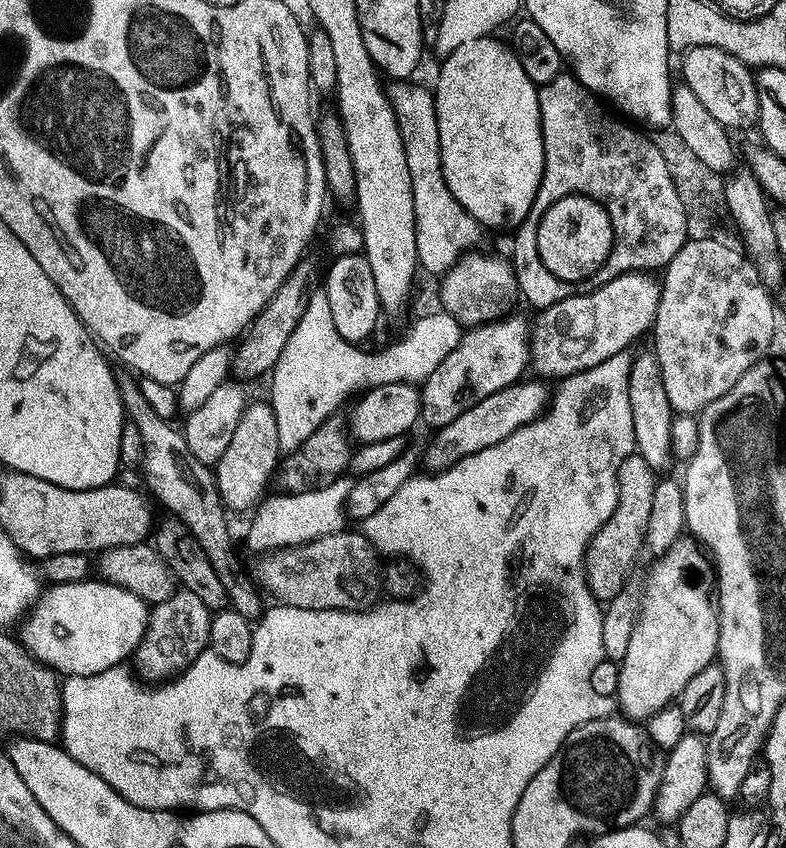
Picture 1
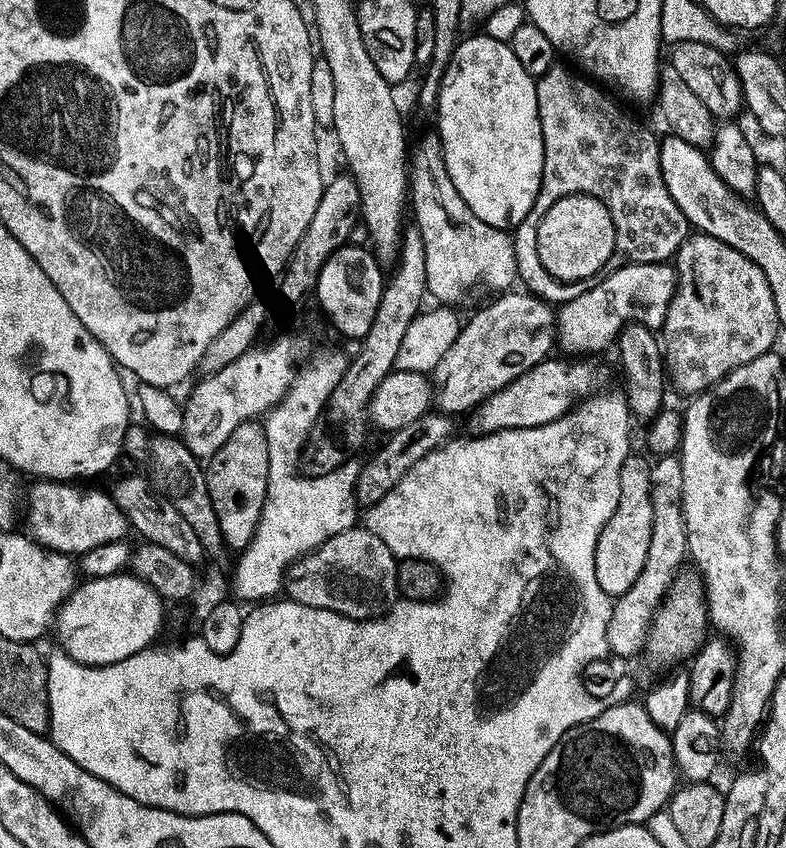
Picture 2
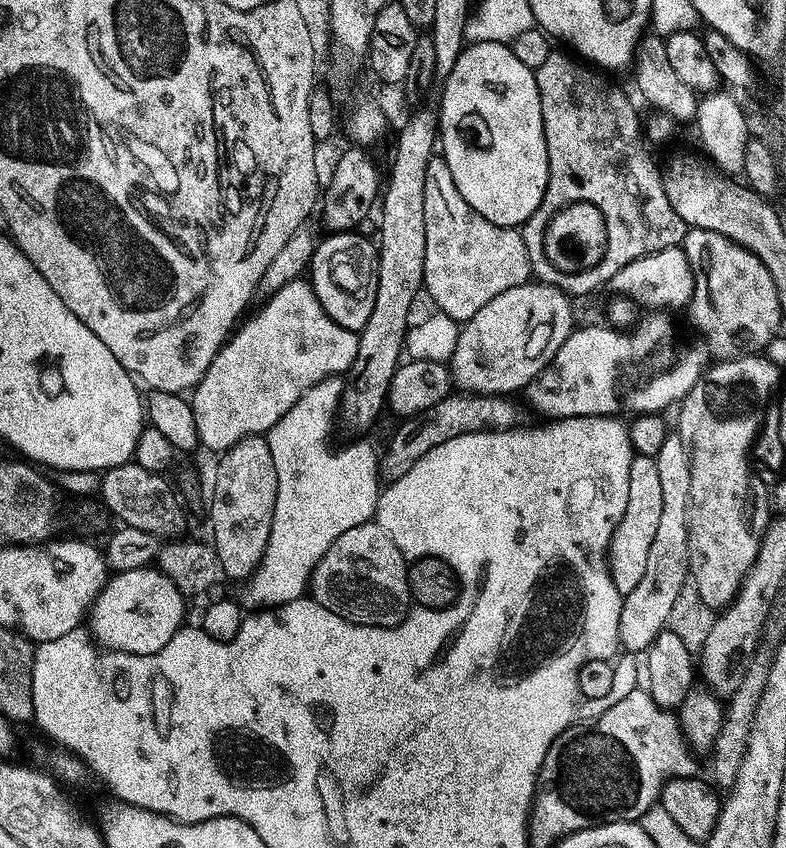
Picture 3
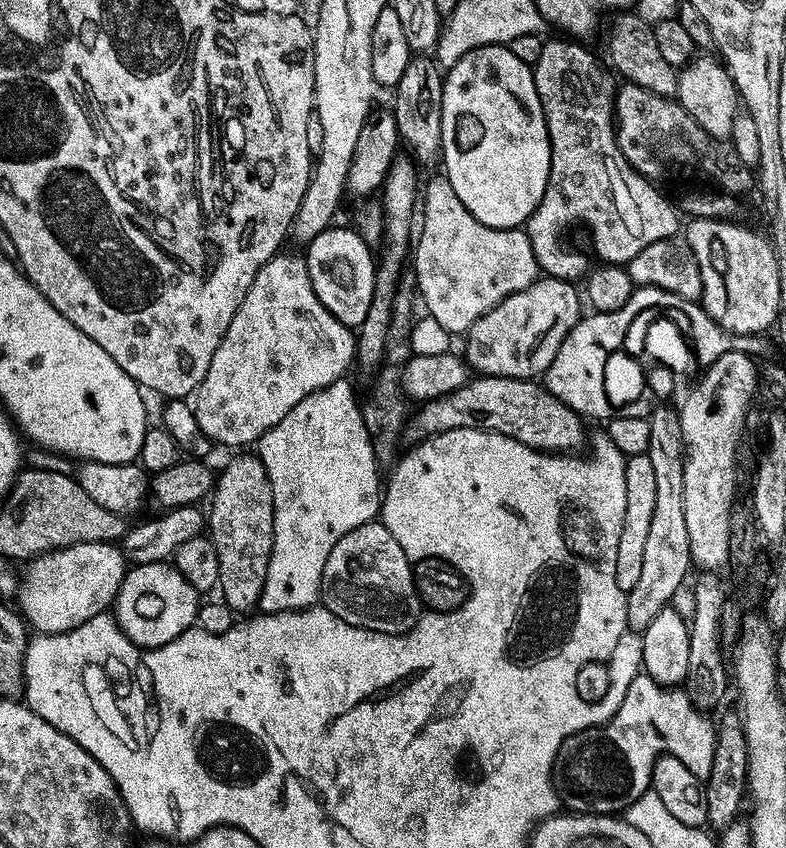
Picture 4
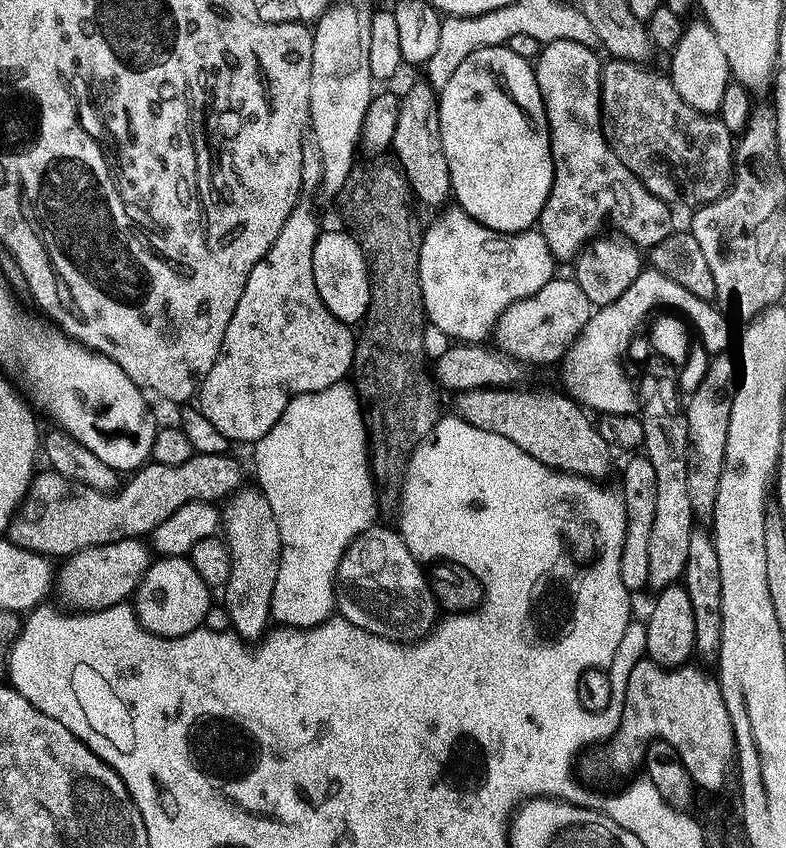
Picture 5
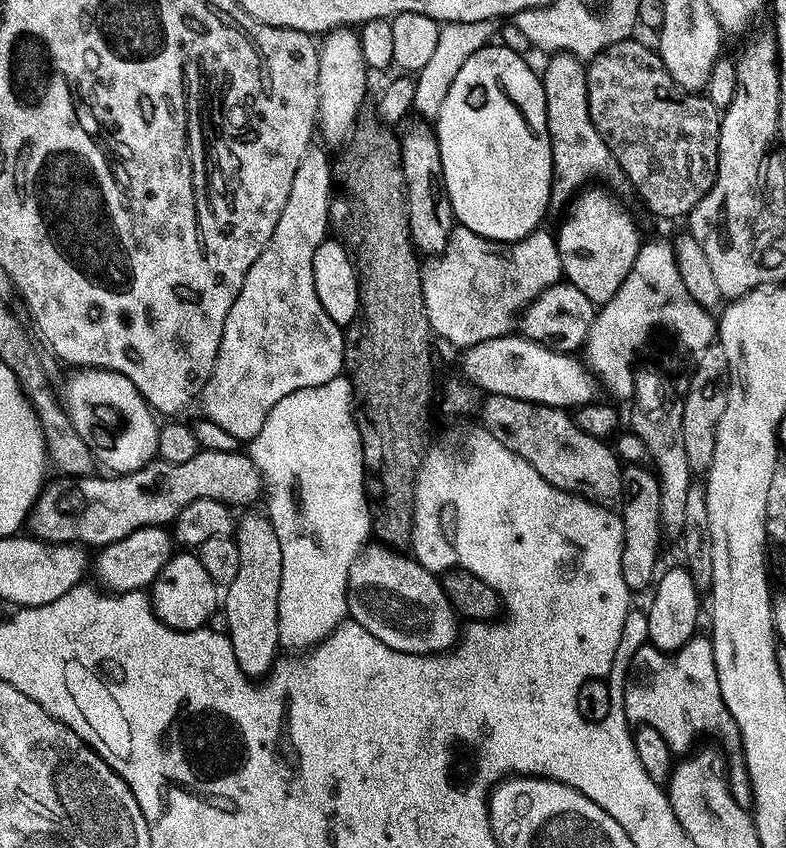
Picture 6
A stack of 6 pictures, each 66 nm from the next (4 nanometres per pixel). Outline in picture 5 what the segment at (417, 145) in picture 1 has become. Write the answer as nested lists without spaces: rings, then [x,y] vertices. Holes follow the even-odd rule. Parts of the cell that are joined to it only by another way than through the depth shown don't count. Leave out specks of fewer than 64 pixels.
[[[448,206],[432,225],[425,227],[420,241],[420,285],[428,324],[438,326],[456,342],[484,342],[493,335],[501,314],[514,302],[530,298],[557,275],[558,261],[546,238],[538,230],[495,232],[459,206]]]

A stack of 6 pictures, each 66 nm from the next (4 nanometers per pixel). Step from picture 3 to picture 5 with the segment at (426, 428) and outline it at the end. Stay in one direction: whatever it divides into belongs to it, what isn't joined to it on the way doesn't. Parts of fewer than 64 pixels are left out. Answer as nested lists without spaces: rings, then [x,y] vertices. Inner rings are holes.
[[[524,387],[475,388],[461,392],[455,397],[455,415],[470,422],[470,426],[478,426],[478,430],[490,430],[490,434],[502,434],[502,438],[510,438],[510,442],[514,442],[518,450],[526,450],[530,458],[538,458],[538,462],[542,462],[547,468],[569,472],[571,476],[586,476],[589,480],[603,481],[603,476],[612,468],[614,452],[603,440],[595,423],[588,421],[589,413],[563,391],[547,392],[544,388]]]

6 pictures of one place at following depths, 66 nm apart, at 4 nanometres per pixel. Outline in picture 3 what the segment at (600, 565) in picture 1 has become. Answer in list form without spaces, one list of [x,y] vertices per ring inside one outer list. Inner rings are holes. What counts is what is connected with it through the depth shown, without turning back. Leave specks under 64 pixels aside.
[[[633,455],[630,462],[630,498],[626,498],[626,511],[622,513],[622,522],[618,522],[608,547],[608,573],[621,596],[630,594],[630,590],[638,586],[646,570],[646,561],[650,546],[654,542],[654,533],[658,530],[660,515],[662,485],[658,479],[658,462],[655,456]]]

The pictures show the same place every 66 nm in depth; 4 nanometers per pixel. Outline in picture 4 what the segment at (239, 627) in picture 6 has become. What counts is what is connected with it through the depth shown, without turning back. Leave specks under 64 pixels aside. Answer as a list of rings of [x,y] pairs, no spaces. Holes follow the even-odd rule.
[[[252,458],[249,464],[234,465],[232,472],[219,473],[211,500],[212,513],[207,513],[206,528],[218,550],[218,592],[234,613],[251,613],[259,605],[262,586],[266,586],[266,566],[270,566],[274,546],[274,494],[266,466]]]

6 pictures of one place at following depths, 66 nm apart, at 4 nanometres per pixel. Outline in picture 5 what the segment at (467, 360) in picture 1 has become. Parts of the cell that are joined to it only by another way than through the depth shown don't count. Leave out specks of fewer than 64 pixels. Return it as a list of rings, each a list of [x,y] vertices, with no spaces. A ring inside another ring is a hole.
[[[554,278],[530,298],[514,302],[500,315],[494,329],[494,344],[499,351],[513,356],[521,365],[559,365],[586,322],[592,317],[593,304],[583,294],[575,279]]]

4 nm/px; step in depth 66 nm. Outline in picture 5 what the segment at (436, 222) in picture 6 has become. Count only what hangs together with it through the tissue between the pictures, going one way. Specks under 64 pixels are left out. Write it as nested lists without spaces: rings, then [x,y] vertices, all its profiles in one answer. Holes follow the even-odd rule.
[[[428,81],[414,83],[406,94],[401,95],[392,150],[396,152],[395,159],[415,199],[428,206],[443,207],[451,197],[449,162],[446,161],[445,147],[442,146],[439,95]]]

